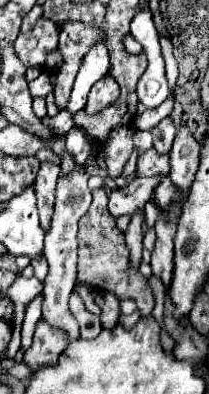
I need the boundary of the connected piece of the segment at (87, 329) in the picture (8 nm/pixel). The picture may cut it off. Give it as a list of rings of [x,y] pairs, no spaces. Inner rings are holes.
[[[76,290],[70,296],[70,312],[74,314],[74,318],[80,324],[80,336],[82,338],[96,338],[98,336],[98,332],[102,330],[100,318],[86,310],[86,306],[84,306],[82,298],[76,294]]]

